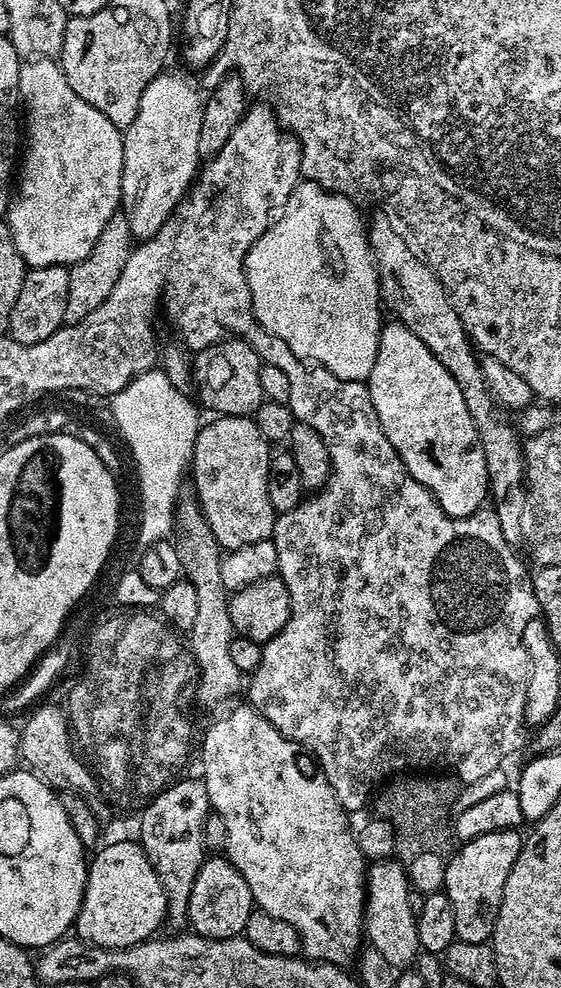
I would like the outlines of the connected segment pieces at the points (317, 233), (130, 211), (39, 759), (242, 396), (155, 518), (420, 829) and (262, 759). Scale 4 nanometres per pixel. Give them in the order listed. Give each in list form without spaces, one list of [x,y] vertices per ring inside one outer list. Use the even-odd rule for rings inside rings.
[[[301,179],[300,183],[296,185],[296,189],[290,194],[286,206],[273,219],[272,225],[265,230],[262,238],[258,238],[258,242],[254,242],[254,246],[249,250],[244,263],[244,273],[248,276],[248,285],[252,295],[252,309],[258,318],[258,322],[266,330],[270,330],[270,334],[282,338],[282,342],[286,342],[286,346],[290,346],[290,350],[298,359],[307,360],[330,370],[330,374],[334,374],[342,381],[367,381],[370,370],[374,370],[374,358],[378,358],[378,342],[380,341],[380,329],[382,327],[382,319],[380,320],[380,312],[382,313],[380,275],[376,269],[376,259],[372,253],[372,247],[368,245],[365,221],[360,221],[359,210],[348,200],[351,199],[347,195],[339,192],[328,192],[314,182]]]
[[[163,72],[153,79],[143,91],[138,115],[123,133],[123,176],[120,191],[120,210],[124,213],[133,239],[148,240],[165,224],[197,177],[201,155],[198,141],[201,138],[203,97],[182,78]]]
[[[59,706],[40,708],[19,729],[20,754],[19,759],[24,760],[29,769],[35,772],[49,788],[60,790],[67,786],[71,791],[89,794],[98,785],[93,769],[76,757],[77,749],[74,747],[74,736],[70,731],[70,721],[62,714]],[[72,744],[73,748],[72,749]],[[76,751],[76,752],[75,752]],[[64,784],[64,785],[63,785]]]
[[[225,338],[191,357],[191,383],[200,395],[199,403],[221,416],[255,417],[258,406],[264,403],[260,365],[262,361],[244,340]]]
[[[149,370],[135,376],[122,391],[110,397],[116,428],[132,451],[136,476],[140,479],[140,536],[145,545],[169,539],[174,532],[176,494],[180,483],[186,480],[196,435],[202,427],[202,420],[196,417],[197,405],[192,405],[188,398],[171,384],[162,370]]]
[[[404,774],[385,783],[379,789],[380,797],[378,797],[379,792],[375,797],[375,800],[377,799],[375,815],[381,820],[390,822],[390,826],[394,826],[395,859],[400,861],[401,866],[408,873],[409,885],[417,892],[425,894],[439,892],[444,887],[446,870],[454,855],[454,813],[457,811],[456,799],[461,787],[461,781],[452,774]]]
[[[241,702],[237,708],[229,707],[221,720],[216,720],[204,732],[204,773],[202,779],[206,786],[206,794],[211,811],[226,822],[226,834],[228,835],[228,847],[226,849],[227,859],[246,878],[246,886],[250,886],[255,907],[266,914],[274,914],[274,918],[282,918],[282,922],[290,922],[294,930],[298,930],[300,935],[300,946],[303,955],[312,962],[323,962],[325,964],[335,964],[337,966],[348,966],[348,963],[357,959],[362,948],[362,941],[366,936],[366,925],[364,923],[364,905],[366,903],[366,861],[360,852],[360,841],[357,833],[352,832],[348,825],[349,813],[344,811],[344,807],[338,802],[334,790],[329,786],[328,779],[324,773],[316,770],[307,772],[300,768],[296,761],[296,755],[302,752],[299,744],[294,743],[290,738],[282,735],[277,728],[265,718],[256,708],[247,702]]]

